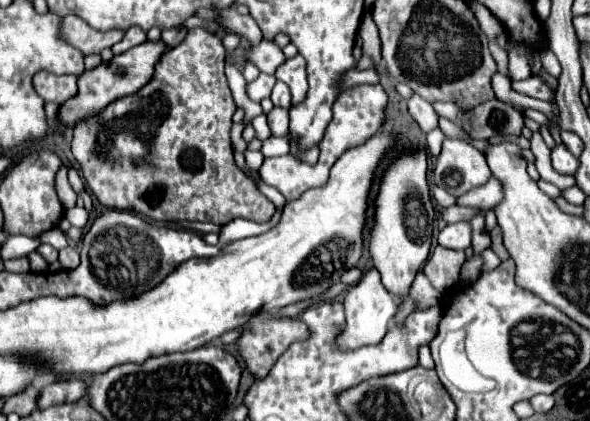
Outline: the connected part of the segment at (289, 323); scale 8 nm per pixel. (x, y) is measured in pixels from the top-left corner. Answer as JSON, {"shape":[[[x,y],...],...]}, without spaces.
{"shape":[[[261,312],[259,316],[251,318],[249,324],[245,324],[243,336],[237,344],[247,368],[255,374],[255,378],[263,378],[271,370],[275,360],[289,348],[289,344],[301,338],[307,338],[307,326],[299,318],[275,318],[267,312]]]}

